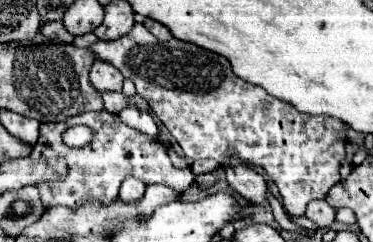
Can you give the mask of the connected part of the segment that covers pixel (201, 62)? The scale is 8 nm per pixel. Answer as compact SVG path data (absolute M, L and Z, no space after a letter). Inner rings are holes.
M134 24L130 34L118 40L98 40L90 46L90 52L96 60L112 64L122 72L124 78L130 78L134 82L138 94L148 102L150 110L164 122L172 138L184 150L186 158L212 158L222 164L222 160L234 154L240 160L252 162L254 166L262 166L278 186L284 210L290 218L304 216L310 200L324 198L328 194L328 188L340 182L340 160L344 160L346 142L338 140L338 134L344 134L344 122L332 116L302 114L290 104L276 100L264 88L238 78L232 72L230 62L220 54L208 52L196 44L182 42L178 38L172 38L170 42L158 42L142 24Z

